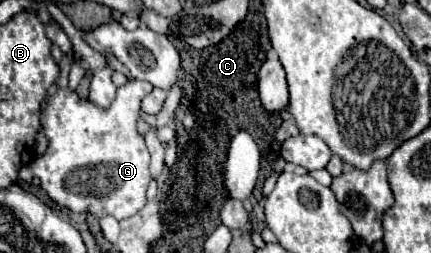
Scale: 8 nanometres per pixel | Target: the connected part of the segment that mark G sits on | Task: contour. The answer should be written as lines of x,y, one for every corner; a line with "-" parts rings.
129,81
117,89
117,97
107,111
79,99
75,91
59,89
41,115
49,147
33,165
20,169
18,182
31,183
32,177
39,177
47,195
75,213
87,211
97,217
113,215
117,219
133,217
147,203
145,191
151,179
149,151
137,133
139,103
151,89
147,81

